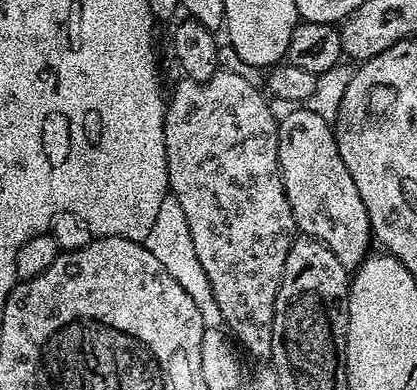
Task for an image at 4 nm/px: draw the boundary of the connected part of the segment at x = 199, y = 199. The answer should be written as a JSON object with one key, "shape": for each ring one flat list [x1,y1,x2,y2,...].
{"shape":[[219,69,215,75,208,77,208,81,192,81,185,77,179,78,179,80,179,83,174,87,174,92,171,95,169,92,168,102,166,103,166,120,164,121,164,145,166,146,168,181,170,182,169,194,174,195,176,201,180,201,180,209,184,209,184,217,188,217,188,229,192,233,192,245,196,245,196,255,200,257,200,265,204,265,204,273,208,273,208,281,212,285,216,305,220,305,223,324,228,328,229,334,246,351,248,349,254,355,266,357,270,354,270,342,274,328,274,306,276,305,278,290,282,284,284,265,288,261,288,249,294,244,296,238,292,209,288,205,288,197,284,193,282,170,278,164,279,120,276,115,274,119,274,111,270,108,271,100,255,84,244,81,244,77,240,77,240,73]]}

